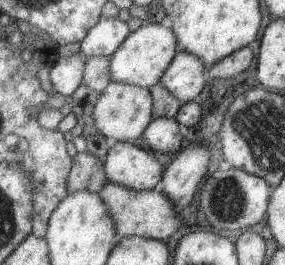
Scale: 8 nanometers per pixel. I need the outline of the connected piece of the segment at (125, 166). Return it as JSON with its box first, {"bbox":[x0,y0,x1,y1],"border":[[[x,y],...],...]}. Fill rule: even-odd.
{"bbox":[102,141,164,191],"border":[[[114,141],[111,144],[102,165],[107,182],[136,191],[158,189],[164,171],[151,150],[143,150],[125,141]]]}

